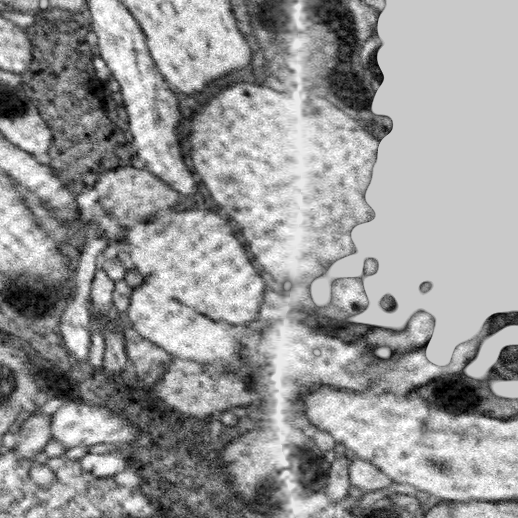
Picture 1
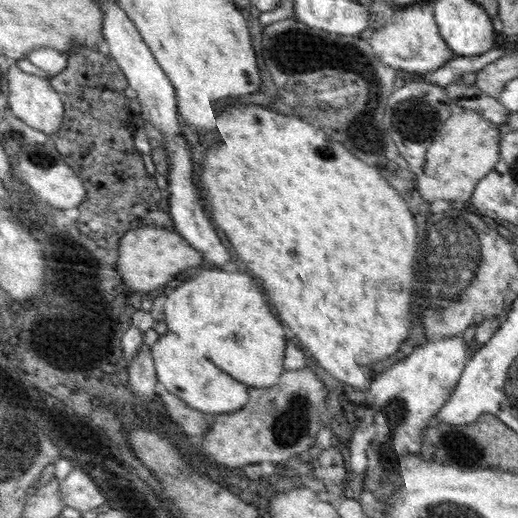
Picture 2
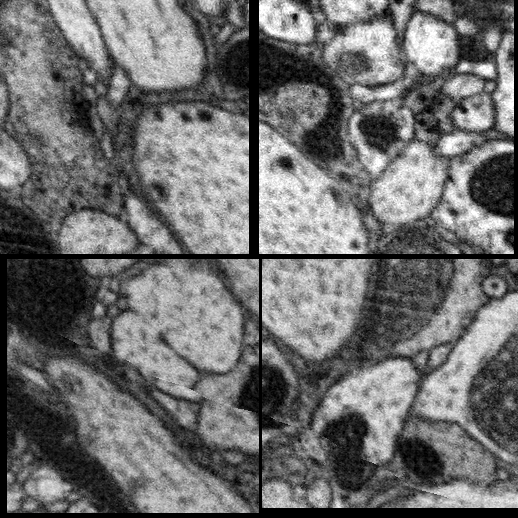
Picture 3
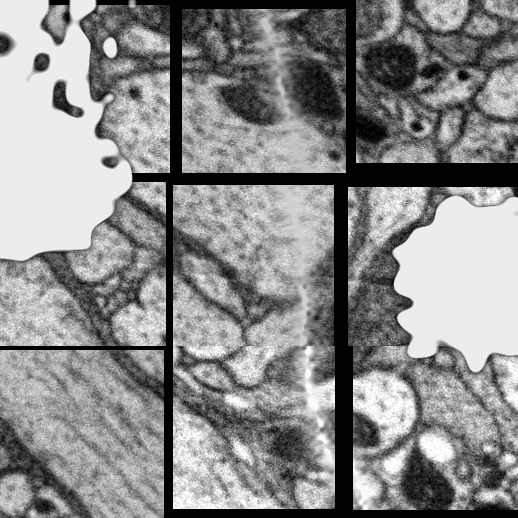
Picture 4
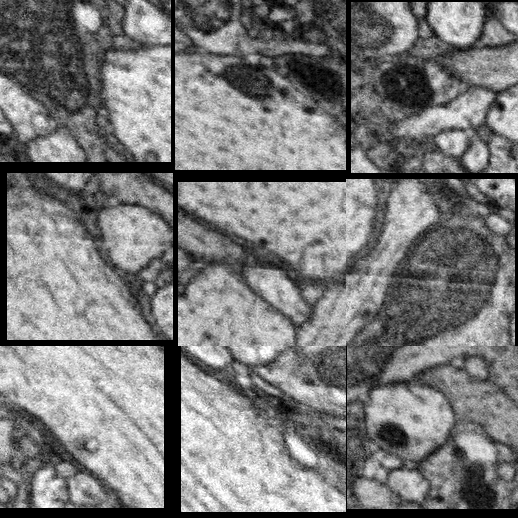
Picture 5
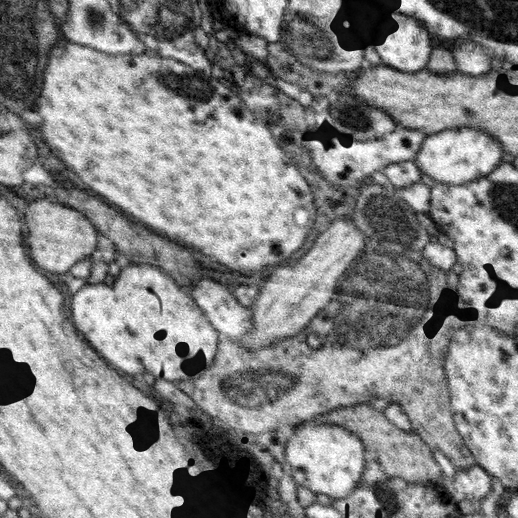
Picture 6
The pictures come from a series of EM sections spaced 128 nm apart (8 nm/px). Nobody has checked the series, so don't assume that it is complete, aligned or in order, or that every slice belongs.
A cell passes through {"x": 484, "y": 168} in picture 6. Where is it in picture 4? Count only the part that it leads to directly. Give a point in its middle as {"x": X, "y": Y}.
{"x": 517, "y": 88}

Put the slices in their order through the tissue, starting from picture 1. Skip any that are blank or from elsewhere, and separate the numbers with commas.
1, 2, 3, 4, 5, 6

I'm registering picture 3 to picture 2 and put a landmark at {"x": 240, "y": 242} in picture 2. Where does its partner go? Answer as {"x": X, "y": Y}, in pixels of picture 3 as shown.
{"x": 187, "y": 225}

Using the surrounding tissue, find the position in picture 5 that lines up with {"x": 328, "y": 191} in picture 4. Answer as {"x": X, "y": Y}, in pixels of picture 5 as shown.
{"x": 368, "y": 191}

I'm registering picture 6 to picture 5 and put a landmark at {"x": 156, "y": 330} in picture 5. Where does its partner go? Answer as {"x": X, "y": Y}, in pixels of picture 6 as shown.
{"x": 79, "y": 334}

